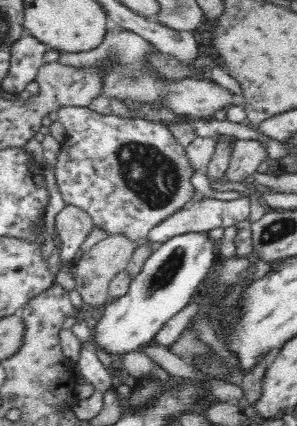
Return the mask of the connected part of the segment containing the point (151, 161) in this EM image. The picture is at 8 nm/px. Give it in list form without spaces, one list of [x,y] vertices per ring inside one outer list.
[[[67,107],[61,108],[57,112],[58,122],[62,124],[65,130],[65,139],[60,142],[61,151],[57,155],[55,161],[55,177],[62,193],[66,205],[80,207],[89,217],[91,217],[94,227],[103,229],[109,234],[123,234],[131,241],[143,241],[148,233],[160,221],[167,219],[170,215],[177,213],[180,209],[186,207],[192,200],[195,194],[195,187],[191,183],[191,177],[195,175],[194,166],[191,165],[186,153],[186,149],[175,138],[175,134],[170,130],[169,126],[165,123],[154,122],[153,120],[145,119],[143,117],[121,117],[115,114],[102,115],[93,110],[85,107]]]

